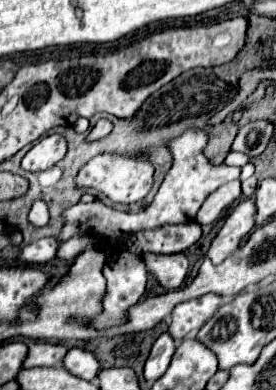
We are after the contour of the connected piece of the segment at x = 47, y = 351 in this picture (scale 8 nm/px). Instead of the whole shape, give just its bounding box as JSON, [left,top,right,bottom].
[25,341,67,367]

